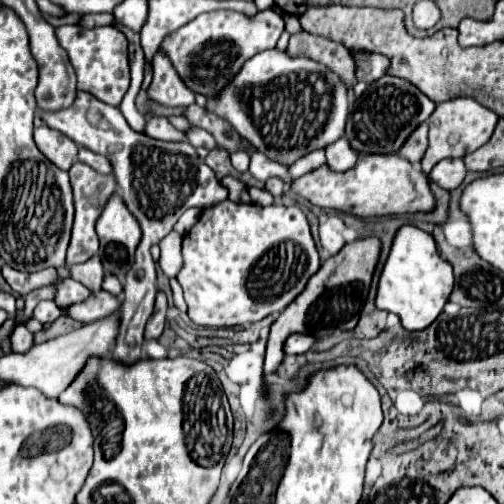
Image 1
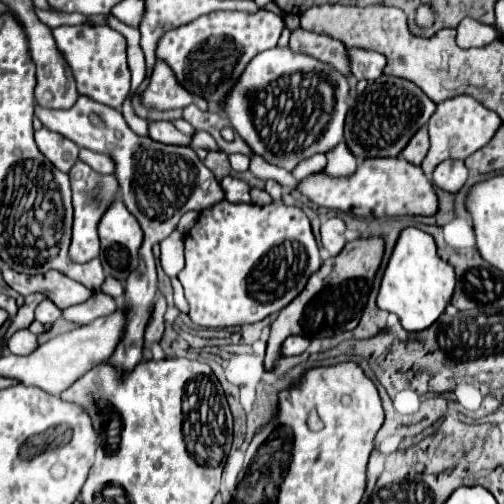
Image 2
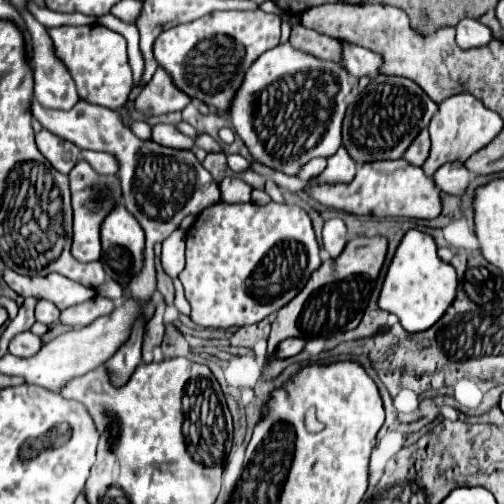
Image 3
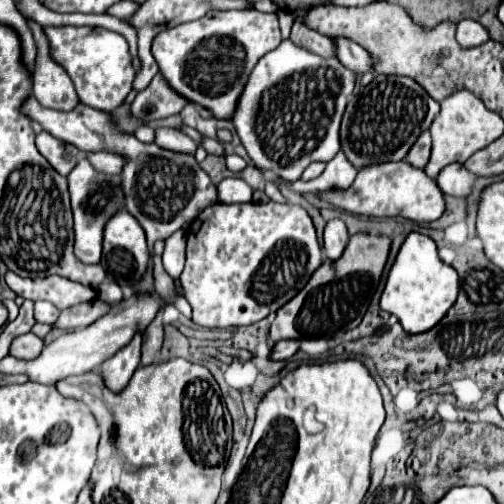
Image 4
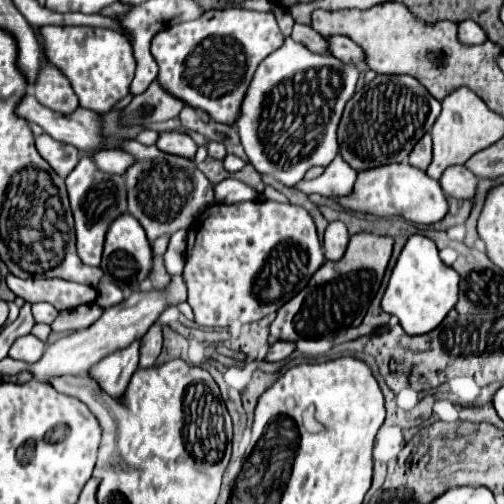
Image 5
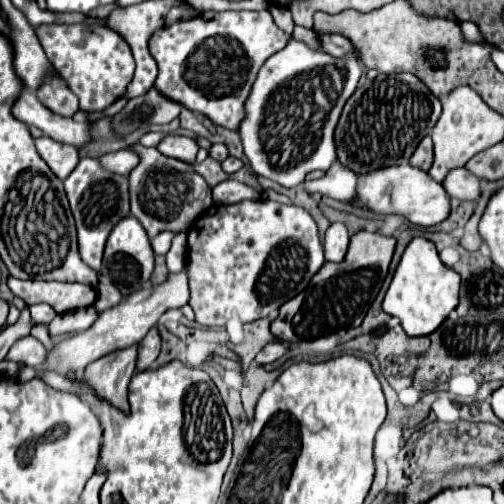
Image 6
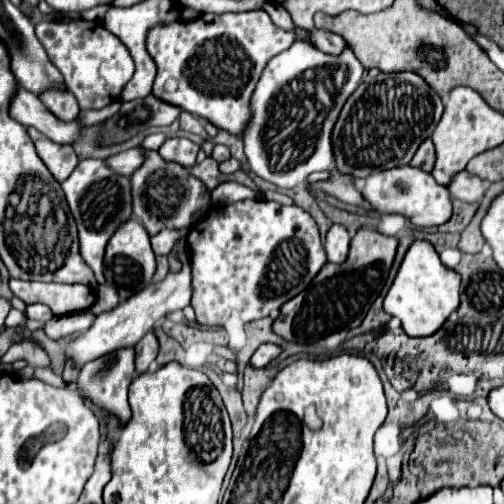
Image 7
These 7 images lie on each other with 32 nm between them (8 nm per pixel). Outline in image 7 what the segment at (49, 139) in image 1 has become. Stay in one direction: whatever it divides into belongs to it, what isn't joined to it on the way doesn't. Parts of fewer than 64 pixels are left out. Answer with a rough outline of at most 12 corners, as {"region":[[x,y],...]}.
{"region":[[36,140],[36,152],[60,182],[78,166],[70,144]]}

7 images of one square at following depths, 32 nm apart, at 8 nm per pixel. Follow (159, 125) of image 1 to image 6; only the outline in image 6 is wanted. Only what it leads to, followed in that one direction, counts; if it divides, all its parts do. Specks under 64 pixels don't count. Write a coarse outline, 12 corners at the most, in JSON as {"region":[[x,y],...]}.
{"region":[[166,134],[158,150],[164,156],[194,162],[198,144],[188,136]]}

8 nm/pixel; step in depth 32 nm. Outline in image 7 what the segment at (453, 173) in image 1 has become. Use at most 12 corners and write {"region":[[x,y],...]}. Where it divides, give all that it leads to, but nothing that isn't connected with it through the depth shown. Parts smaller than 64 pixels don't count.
{"region":[[462,170],[446,188],[452,198],[478,202],[484,180]]}

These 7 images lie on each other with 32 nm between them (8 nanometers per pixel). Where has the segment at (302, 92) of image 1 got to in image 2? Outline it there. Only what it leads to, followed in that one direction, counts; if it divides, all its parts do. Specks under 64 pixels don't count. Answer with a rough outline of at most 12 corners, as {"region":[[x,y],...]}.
{"region":[[290,48],[248,62],[220,112],[292,170],[344,138],[346,76]]}

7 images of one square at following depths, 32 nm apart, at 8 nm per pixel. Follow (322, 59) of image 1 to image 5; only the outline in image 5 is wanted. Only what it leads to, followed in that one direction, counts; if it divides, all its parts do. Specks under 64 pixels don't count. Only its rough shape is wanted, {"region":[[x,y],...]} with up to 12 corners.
{"region":[[294,24],[292,40],[316,54],[330,54],[328,42],[310,26]]}

